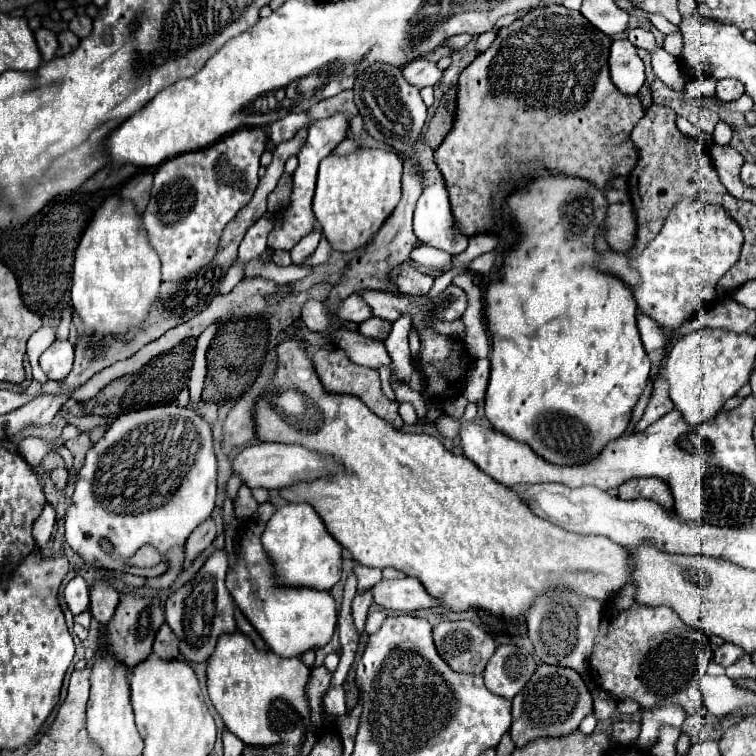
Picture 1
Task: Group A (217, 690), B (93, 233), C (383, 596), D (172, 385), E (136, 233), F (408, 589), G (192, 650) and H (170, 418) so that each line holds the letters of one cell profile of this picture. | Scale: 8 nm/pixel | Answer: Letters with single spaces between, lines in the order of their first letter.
A
B E
C F
D
G
H

